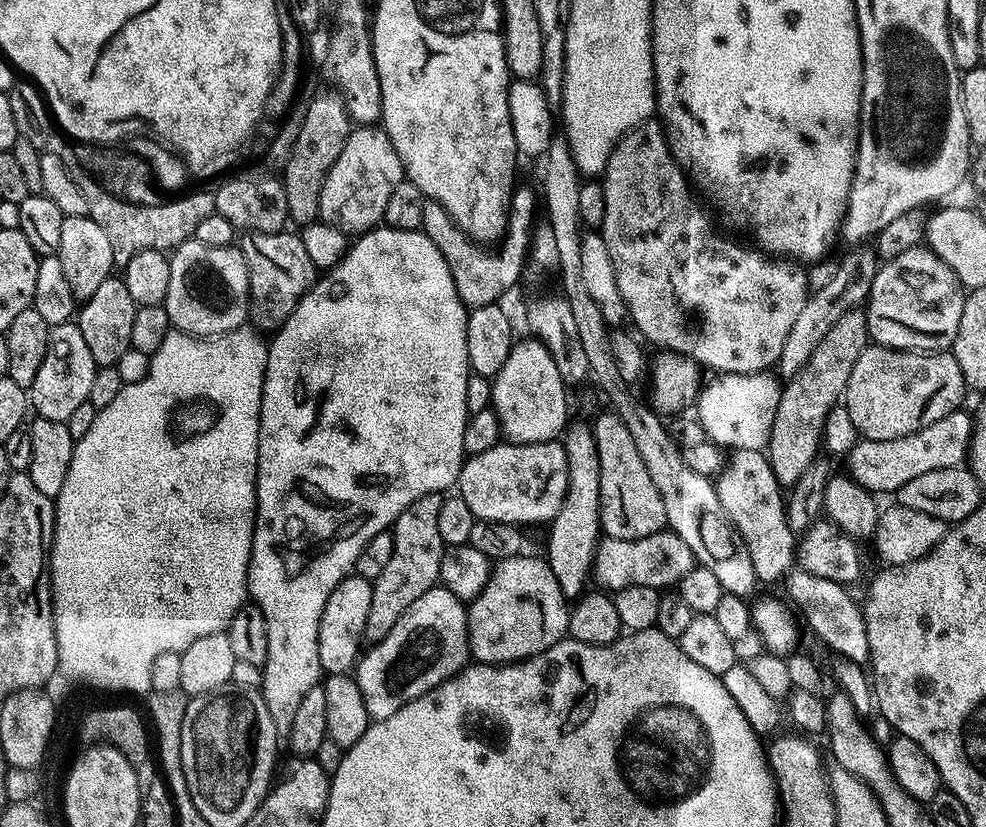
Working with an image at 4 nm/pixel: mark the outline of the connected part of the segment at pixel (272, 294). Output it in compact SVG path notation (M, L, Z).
M285 230L274 234L254 232L243 239L238 247L246 258L248 271L248 318L253 329L272 334L284 325L286 318L290 318L301 298L313 291L318 269L314 262L310 262L310 254L306 254L306 246L302 246L295 231Z

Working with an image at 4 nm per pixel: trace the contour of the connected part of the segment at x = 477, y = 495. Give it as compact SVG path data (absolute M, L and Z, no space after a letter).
M559 439L541 444L499 442L484 453L469 455L460 465L458 494L477 520L517 526L530 520L550 522L558 514L567 489L566 450Z

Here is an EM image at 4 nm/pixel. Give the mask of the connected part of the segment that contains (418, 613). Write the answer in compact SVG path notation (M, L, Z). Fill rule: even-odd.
M437 586L426 590L426 594L422 594L422 598L418 598L418 602L394 622L394 630L359 657L354 679L362 690L369 717L373 721L385 720L402 706L455 676L469 660L465 601L450 594L450 590Z

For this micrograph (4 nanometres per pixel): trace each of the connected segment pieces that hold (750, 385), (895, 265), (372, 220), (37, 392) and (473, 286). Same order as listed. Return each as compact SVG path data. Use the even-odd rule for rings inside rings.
M730 372L721 375L719 379L717 384L710 385L698 398L698 415L708 440L724 450L767 449L770 430L774 426L774 414L780 401L781 381L776 381L768 372ZM720 392L724 396L732 395L732 420L728 416L720 416Z
M917 246L898 254L892 260L884 260L872 280L872 297L866 303L868 335L873 345L882 348L903 348L931 352L951 349L952 340L958 334L958 322L962 322L962 306L965 289L954 270L927 246Z
M353 127L344 139L338 162L334 162L334 166L330 166L330 174L326 174L319 219L323 223L333 224L339 232L345 234L370 232L383 221L386 201L394 191L394 186L398 186L398 182L403 179L404 164L383 127Z
M79 323L59 324L51 329L46 358L42 358L38 378L34 378L30 389L30 404L33 409L36 407L35 415L67 418L74 414L74 410L78 410L78 406L88 400L97 367L94 354L90 354L90 346L86 346L86 338L82 338Z
M425 199L422 206L422 222L420 228L438 246L438 250L448 263L452 271L454 286L458 298L465 308L471 310L481 308L487 304L497 303L499 296L504 290L509 290L521 279L520 271L526 268L526 257L529 255L530 234L520 228L522 221L515 214L509 215L506 229L506 241L502 256L487 256L485 249L479 243L473 242L465 236L464 231L450 218L448 211L436 200Z

